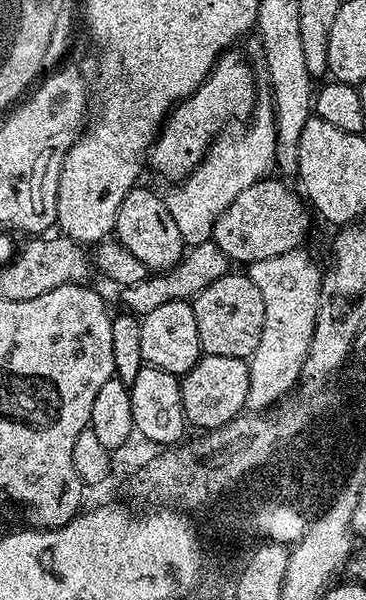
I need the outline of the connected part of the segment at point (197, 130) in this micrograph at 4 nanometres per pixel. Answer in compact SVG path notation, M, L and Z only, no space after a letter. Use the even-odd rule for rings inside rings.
M231 48L218 59L210 75L200 84L196 93L179 102L166 116L148 155L149 169L154 169L162 178L181 180L187 178L202 163L214 139L223 133L229 122L237 118L251 117L256 106L254 78L250 66Z

